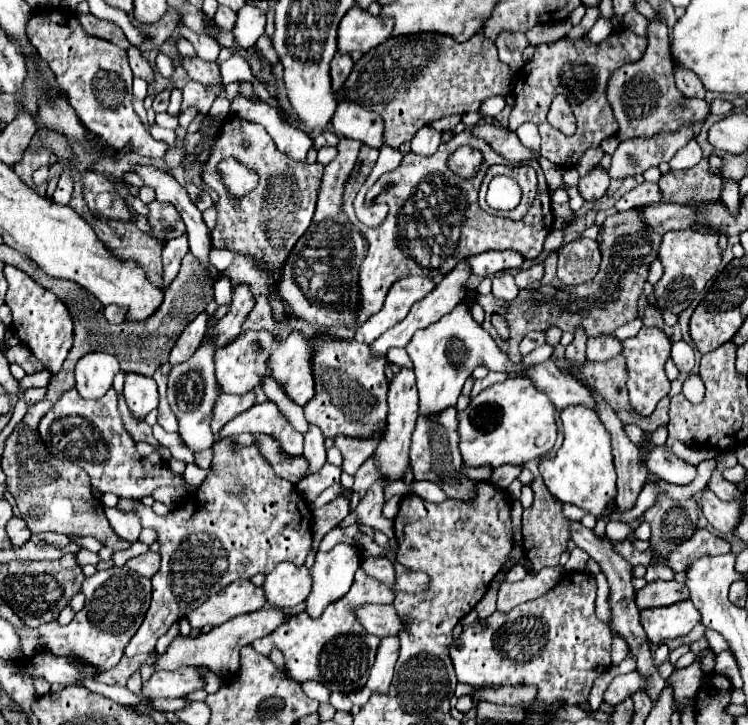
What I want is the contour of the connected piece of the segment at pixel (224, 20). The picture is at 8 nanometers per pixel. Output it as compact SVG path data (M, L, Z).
M228 11L228 13L224 13L224 15L216 15L216 17L214 17L214 23L218 23L222 29L232 31L232 29L234 29L234 23L236 23L236 13L234 13L234 11Z

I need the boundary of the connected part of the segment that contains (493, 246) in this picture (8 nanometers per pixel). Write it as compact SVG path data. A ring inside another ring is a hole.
M468 129L462 131L460 135L452 137L448 143L442 143L440 149L430 155L430 157L420 157L416 153L408 153L404 155L402 159L402 165L392 171L394 173L394 187L392 187L392 203L390 205L390 211L386 215L386 231L362 231L364 237L368 239L368 255L362 263L362 269L360 269L360 313L358 313L358 323L352 327L352 329L326 329L322 327L328 335L334 335L338 339L352 339L356 329L372 315L372 313L378 313L382 309L382 303L384 303L384 297L388 293L388 289L408 277L408 275L420 275L420 277L430 277L430 279L436 279L440 275L446 275L450 273L450 263L456 263L456 261L462 261L462 259L468 259L470 255L476 255L476 253L484 253L484 251L506 251L506 249L512 249L516 253L520 253L524 259L538 259L542 249L544 249L544 241L552 229L552 223L554 223L554 215L552 215L552 207L550 207L550 193L548 193L548 185L546 185L546 179L542 175L542 169L536 161L530 161L530 165L536 169L538 173L538 181L540 181L540 193L536 195L528 215L522 219L522 221L512 221L512 219L504 219L504 217L492 217L492 215L486 215L480 205L478 205L478 189L482 183L482 179L485 175L483 169L480 169L474 176L474 181L460 181L460 177L452 177L452 173L448 173L444 161L448 157L448 153L452 153L452 149L458 149L460 145L476 145L482 143L482 139L468 139L468 137L474 137Z

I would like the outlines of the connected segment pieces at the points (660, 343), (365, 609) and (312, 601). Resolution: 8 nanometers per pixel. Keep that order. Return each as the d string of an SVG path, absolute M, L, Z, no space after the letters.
M642 327L636 337L622 341L622 355L626 359L626 371L628 371L626 387L628 387L630 403L638 415L644 417L652 415L658 401L664 399L670 391L670 381L664 373L664 365L670 357L670 347L672 347L670 339L658 327Z
M360 605L352 613L368 633L378 637L396 637L402 629L402 621L396 615L394 605Z
M338 543L328 553L318 553L310 567L312 591L306 599L306 613L320 617L320 613L334 601L342 599L354 581L354 573L360 567L360 551L352 545Z

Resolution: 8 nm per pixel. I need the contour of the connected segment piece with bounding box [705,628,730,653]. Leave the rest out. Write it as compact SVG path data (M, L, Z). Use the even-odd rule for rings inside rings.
M707 628L705 636L710 644L710 648L713 650L714 653L730 651L728 643L718 632Z

